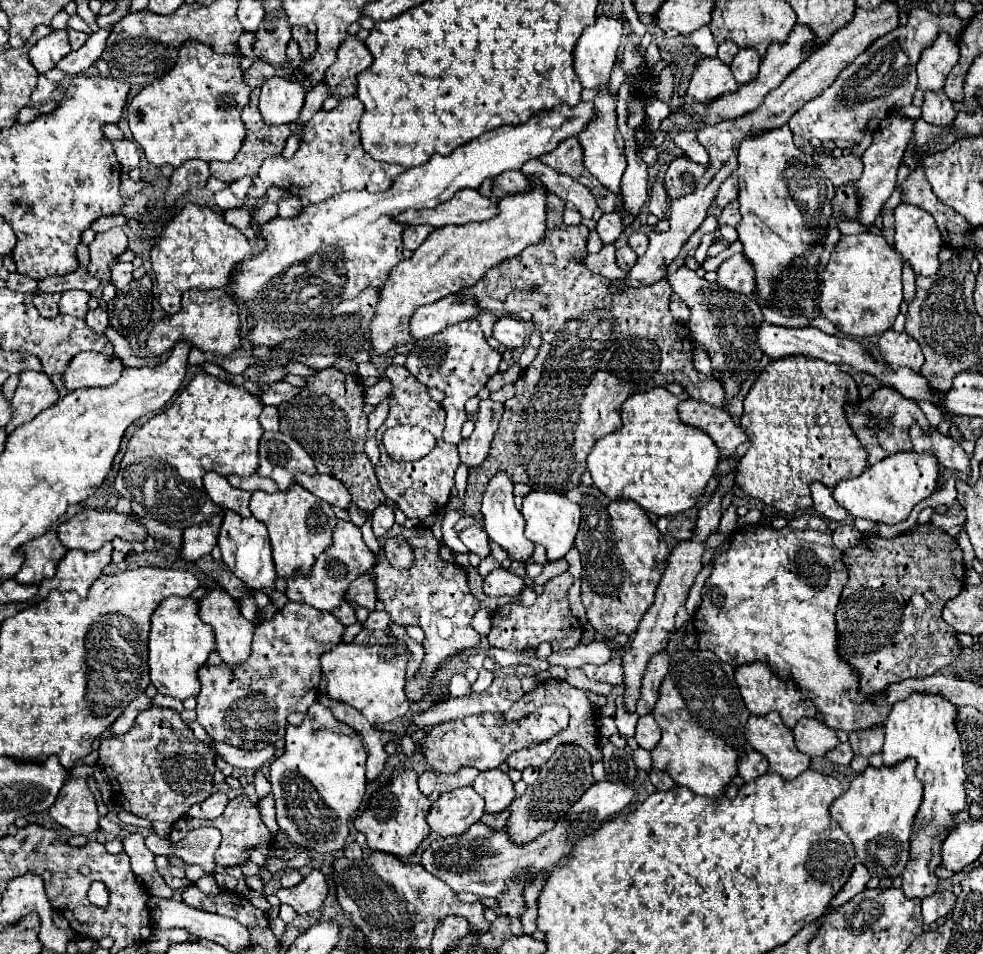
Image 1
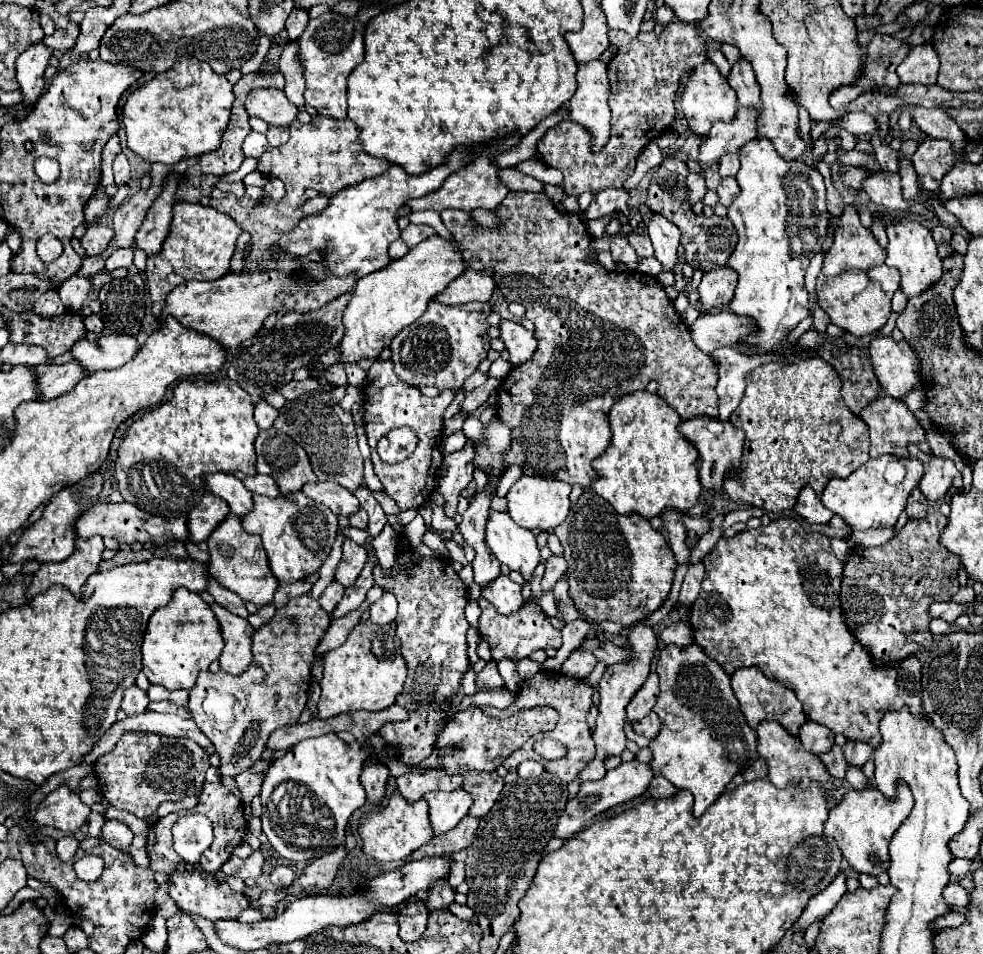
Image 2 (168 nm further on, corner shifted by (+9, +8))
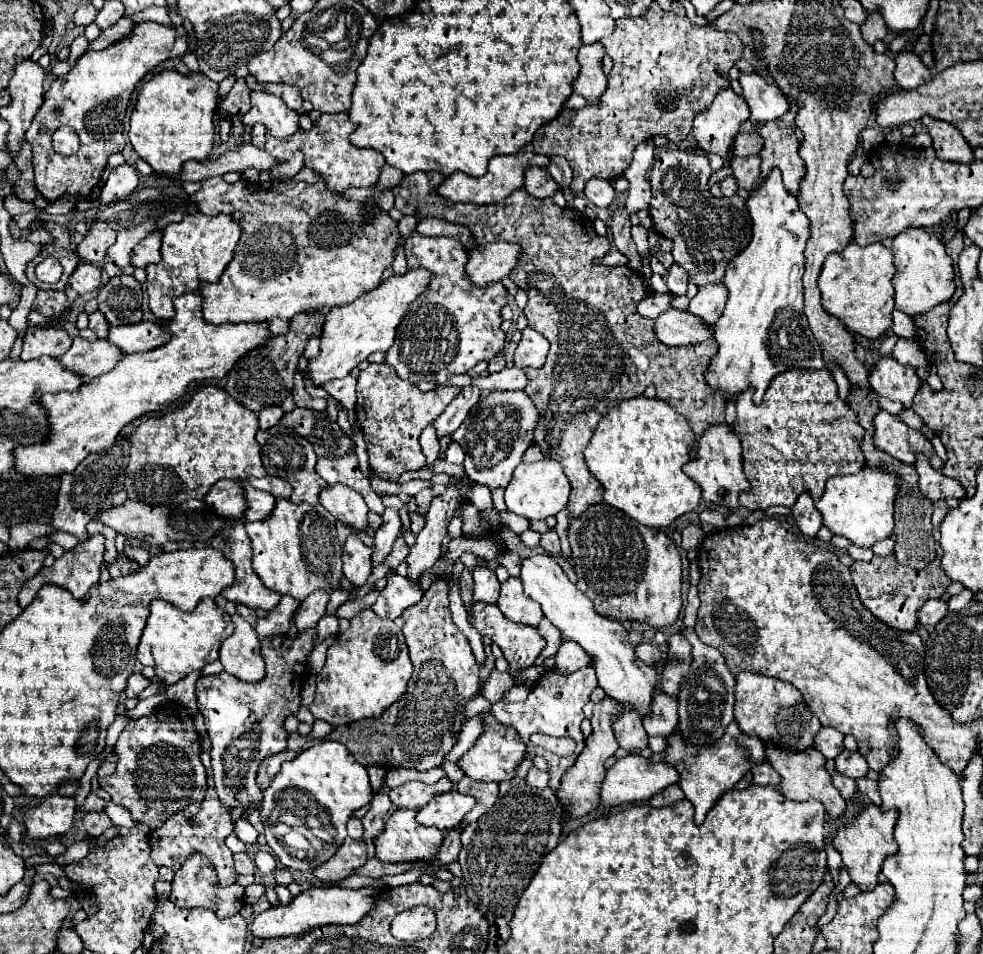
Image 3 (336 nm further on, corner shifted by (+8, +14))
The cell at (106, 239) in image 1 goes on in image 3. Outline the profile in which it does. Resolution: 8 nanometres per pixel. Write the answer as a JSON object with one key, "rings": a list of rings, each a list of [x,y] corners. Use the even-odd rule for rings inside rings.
{"rings":[[[94,222],[90,234],[78,244],[78,256],[86,262],[98,264],[106,258],[108,246],[112,246],[116,234],[106,222]]]}

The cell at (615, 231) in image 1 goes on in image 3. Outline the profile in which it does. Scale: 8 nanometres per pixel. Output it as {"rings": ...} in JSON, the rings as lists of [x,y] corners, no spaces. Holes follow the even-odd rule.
{"rings":[[[588,180],[588,186],[584,188],[584,196],[590,204],[598,206],[598,208],[608,208],[610,202],[614,200],[614,188],[610,186],[608,180]]]}

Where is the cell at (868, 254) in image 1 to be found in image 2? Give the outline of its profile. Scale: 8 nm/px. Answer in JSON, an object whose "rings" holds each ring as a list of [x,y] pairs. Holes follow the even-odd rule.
{"rings":[[[840,163],[834,164],[832,182],[844,201],[843,214],[839,216],[839,226],[835,230],[835,240],[825,254],[821,268],[821,280],[817,278],[819,306],[829,314],[831,322],[839,328],[851,332],[853,336],[867,336],[881,330],[891,314],[891,298],[899,288],[899,270],[885,264],[885,252],[877,238],[859,222],[857,203],[870,203],[865,192],[847,190],[839,178]]]}

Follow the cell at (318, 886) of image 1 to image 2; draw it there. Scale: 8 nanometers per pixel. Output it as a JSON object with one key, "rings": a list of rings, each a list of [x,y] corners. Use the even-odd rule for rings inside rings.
{"rings":[[[339,846],[337,850],[333,850],[333,852],[317,858],[317,860],[313,860],[311,864],[307,864],[299,876],[301,888],[309,894],[319,894],[319,892],[327,890],[333,884],[337,866],[341,864],[343,858],[345,858],[345,848]]]}

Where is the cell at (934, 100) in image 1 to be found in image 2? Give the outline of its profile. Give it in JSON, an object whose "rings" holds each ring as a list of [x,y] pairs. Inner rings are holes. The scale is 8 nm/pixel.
{"rings":[[[913,106],[913,118],[917,122],[917,126],[931,138],[947,138],[953,142],[953,150],[963,150],[965,142],[963,142],[963,132],[957,126],[955,120],[951,120],[949,116],[945,116],[943,110],[935,108],[923,108],[923,106]]]}

